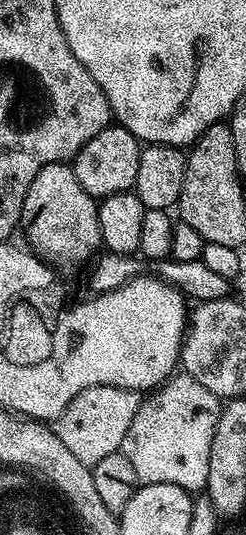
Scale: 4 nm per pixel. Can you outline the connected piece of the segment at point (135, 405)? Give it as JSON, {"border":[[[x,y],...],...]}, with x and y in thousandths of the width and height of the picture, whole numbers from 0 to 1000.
{"border":[[[451,720],[346,725],[297,742],[264,768],[224,785],[224,809],[317,864],[378,873],[427,850],[492,837],[504,813],[516,811],[573,751],[573,740],[549,729],[463,725]]]}

